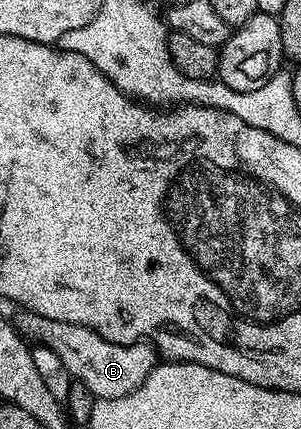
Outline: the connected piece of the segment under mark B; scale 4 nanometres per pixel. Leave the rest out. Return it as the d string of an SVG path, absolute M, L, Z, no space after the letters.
M23 309L21 313L18 322L16 318L18 333L27 343L37 344L56 352L60 364L68 368L71 379L84 384L84 388L88 388L88 392L92 392L95 399L128 396L128 392L140 388L140 384L144 384L144 380L154 370L156 351L145 340L132 346L125 346L104 340L104 336L80 324L64 324L64 320L48 320L48 316L40 316L28 309Z

